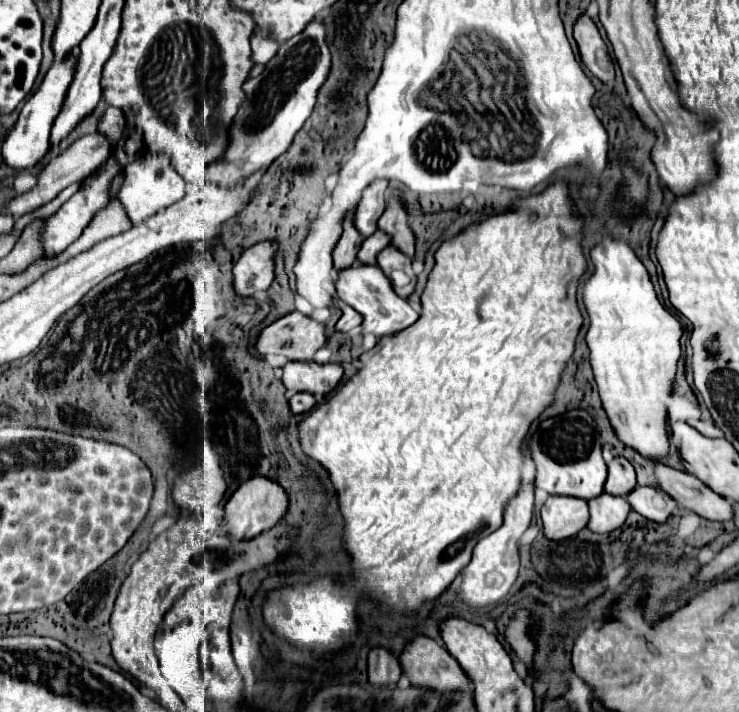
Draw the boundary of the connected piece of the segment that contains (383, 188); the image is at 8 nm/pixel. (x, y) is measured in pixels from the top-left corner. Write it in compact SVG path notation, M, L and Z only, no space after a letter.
M373 180L365 190L359 206L355 210L355 226L367 238L377 230L377 220L381 212L385 212L385 194L387 194L387 180Z

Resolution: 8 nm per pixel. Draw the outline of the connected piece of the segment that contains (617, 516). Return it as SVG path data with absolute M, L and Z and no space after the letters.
M603 492L601 496L593 498L589 502L589 512L591 512L591 520L587 524L587 528L591 532L599 532L599 534L605 534L605 532L611 532L611 530L617 530L627 514L629 514L631 506L625 498L619 498L619 496L611 496L607 492Z

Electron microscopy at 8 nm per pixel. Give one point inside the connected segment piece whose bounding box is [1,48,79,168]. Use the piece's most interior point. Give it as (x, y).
(27, 143)

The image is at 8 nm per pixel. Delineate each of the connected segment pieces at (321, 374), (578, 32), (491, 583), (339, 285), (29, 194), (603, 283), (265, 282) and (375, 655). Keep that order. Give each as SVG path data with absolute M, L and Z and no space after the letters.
M289 362L283 366L283 384L289 392L311 392L325 396L341 382L343 368L339 364Z
M583 12L573 24L573 38L579 46L583 64L593 72L593 76L597 76L601 82L611 82L615 78L615 68L609 58L607 44L587 12Z
M525 482L519 488L519 492L511 500L507 500L505 510L503 510L503 524L493 534L479 540L479 544L475 546L473 558L465 566L463 580L459 586L461 600L465 604L469 604L471 608L497 604L509 594L509 588L513 586L513 582L517 578L517 570L519 570L517 542L519 542L521 534L529 528L531 516L533 516L533 490L535 490L535 486L531 482Z
M357 264L357 266L341 270L339 276L337 276L335 288L337 288L337 296L363 316L363 324L361 324L363 326L363 334L371 332L377 338L381 338L381 336L395 334L395 332L411 326L419 318L419 314L409 306L409 302L399 298L393 292L393 286L391 286L389 278L377 266Z
M97 132L75 140L63 154L59 154L57 158L53 158L53 160L37 174L37 184L35 184L31 190L27 190L27 192L15 196L13 200L9 200L7 206L3 208L3 212L9 214L9 216L13 216L13 218L19 218L19 216L25 216L25 214L29 214L29 212L35 212L35 210L41 208L43 204L51 202L51 200L53 200L63 188L67 188L69 184L73 184L73 182L77 182L77 180L85 180L87 176L91 176L91 172L99 166L99 160L103 160L103 156L107 156L107 146L109 146L109 142L107 142L101 134L97 134Z
M603 238L603 242L591 250L591 260L595 272L585 284L583 300L591 318L591 326L587 332L587 346L591 350L591 366L595 382L599 386L603 408L609 416L609 422L617 438L625 446L637 450L641 456L649 460L665 458L669 454L667 398L673 394L677 362L681 358L681 346L679 346L683 334L681 324L657 300L649 272L645 270L641 260L635 256L635 252L625 240Z
M265 240L251 246L233 268L235 290L239 296L253 296L255 292L265 292L275 278L275 254L279 244L275 240Z
M373 648L367 658L371 684L395 684L401 678L399 660L385 648Z

